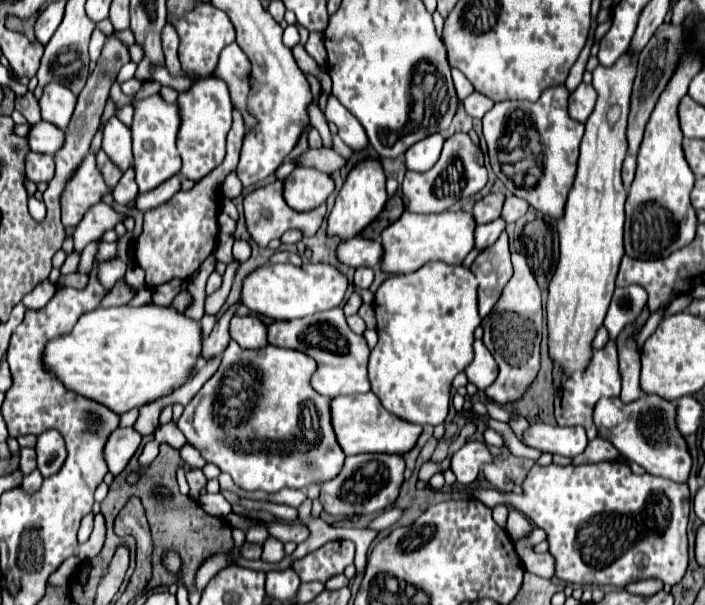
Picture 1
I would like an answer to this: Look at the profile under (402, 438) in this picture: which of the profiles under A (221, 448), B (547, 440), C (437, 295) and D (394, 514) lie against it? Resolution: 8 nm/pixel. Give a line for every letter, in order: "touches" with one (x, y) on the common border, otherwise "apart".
A: touches (333, 431)
B: apart
C: touches (393, 414)
D: apart

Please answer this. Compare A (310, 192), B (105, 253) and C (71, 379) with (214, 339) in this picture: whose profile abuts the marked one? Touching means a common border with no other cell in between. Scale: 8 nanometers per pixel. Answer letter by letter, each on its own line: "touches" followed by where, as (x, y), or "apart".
A: apart
B: apart
C: touches (200, 350)

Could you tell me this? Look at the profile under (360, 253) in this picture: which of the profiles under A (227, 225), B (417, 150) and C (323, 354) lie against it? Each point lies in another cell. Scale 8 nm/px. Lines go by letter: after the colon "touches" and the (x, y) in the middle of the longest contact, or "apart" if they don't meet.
A: apart
B: apart
C: apart

